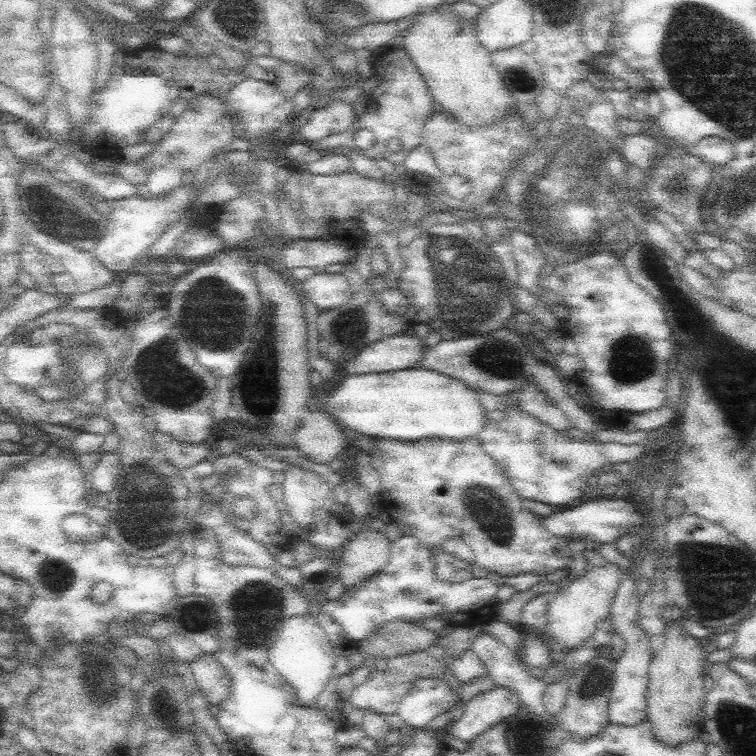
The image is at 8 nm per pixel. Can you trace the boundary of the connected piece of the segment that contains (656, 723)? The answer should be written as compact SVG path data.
M669 619L664 645L654 654L649 668L647 688L647 719L652 723L654 737L666 745L676 746L692 742L701 736L703 710L707 690L704 686L703 665L706 641L694 637L684 628L683 620Z

